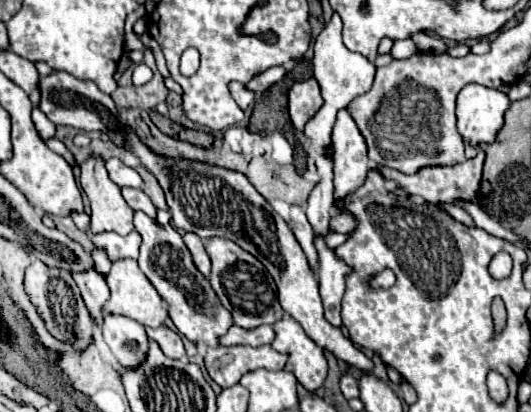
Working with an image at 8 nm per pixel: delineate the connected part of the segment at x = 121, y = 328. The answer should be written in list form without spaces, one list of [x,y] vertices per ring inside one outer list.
[[[105,315],[105,325],[101,331],[119,365],[137,367],[141,365],[141,361],[145,361],[149,339],[141,323],[125,315]]]

